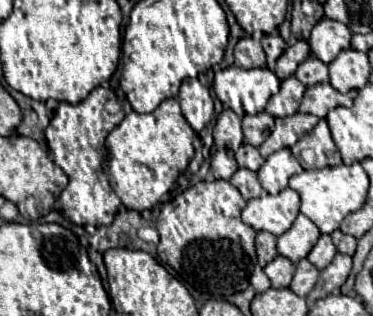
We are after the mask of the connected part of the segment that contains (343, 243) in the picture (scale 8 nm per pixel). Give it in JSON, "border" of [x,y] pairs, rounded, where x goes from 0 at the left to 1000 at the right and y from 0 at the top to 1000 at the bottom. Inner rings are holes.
{"border":[[[901,728],[901,734],[890,734],[885,741],[885,753],[890,753],[890,766],[895,766],[895,778],[901,778],[901,791],[912,797],[912,804],[933,804],[933,810],[944,810],[949,797],[954,797],[954,753],[949,747],[928,747],[928,741],[917,741],[912,728]]]}

